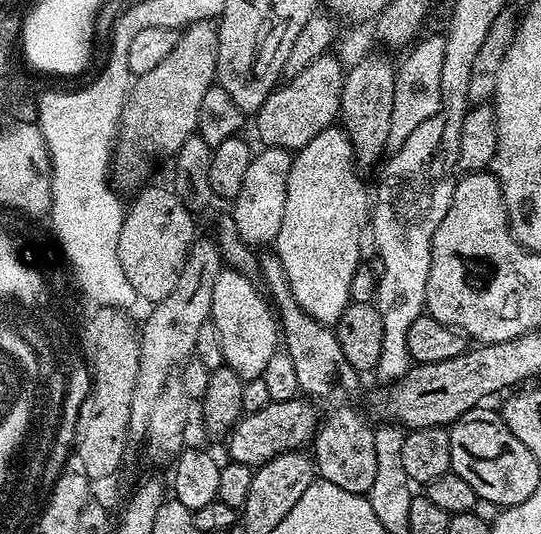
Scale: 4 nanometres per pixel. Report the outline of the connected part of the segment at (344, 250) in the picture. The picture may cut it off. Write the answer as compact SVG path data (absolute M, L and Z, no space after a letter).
M333 127L314 135L314 139L310 139L310 143L306 143L306 147L295 150L290 175L288 176L288 186L286 187L286 215L282 215L282 227L278 231L274 242L274 252L280 259L280 266L286 271L286 279L290 283L292 298L298 303L298 307L302 307L302 311L306 311L315 321L320 321L321 324L329 327L335 326L336 320L340 318L344 308L352 301L350 279L357 267L362 264L362 257L360 257L360 228L363 225L365 228L370 217L370 193L369 190L368 193L364 190L364 181L360 176L362 176L362 173L354 160L352 144L343 128Z

